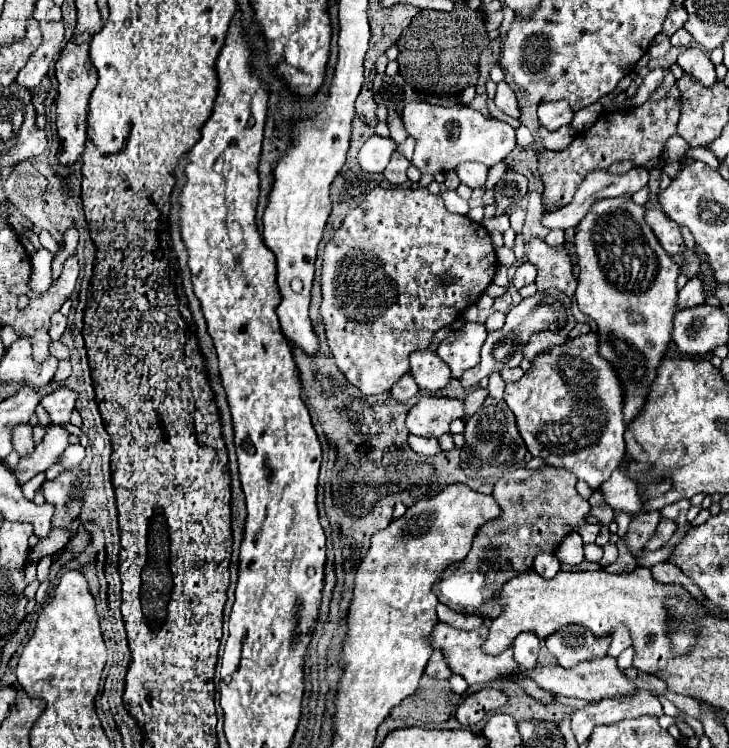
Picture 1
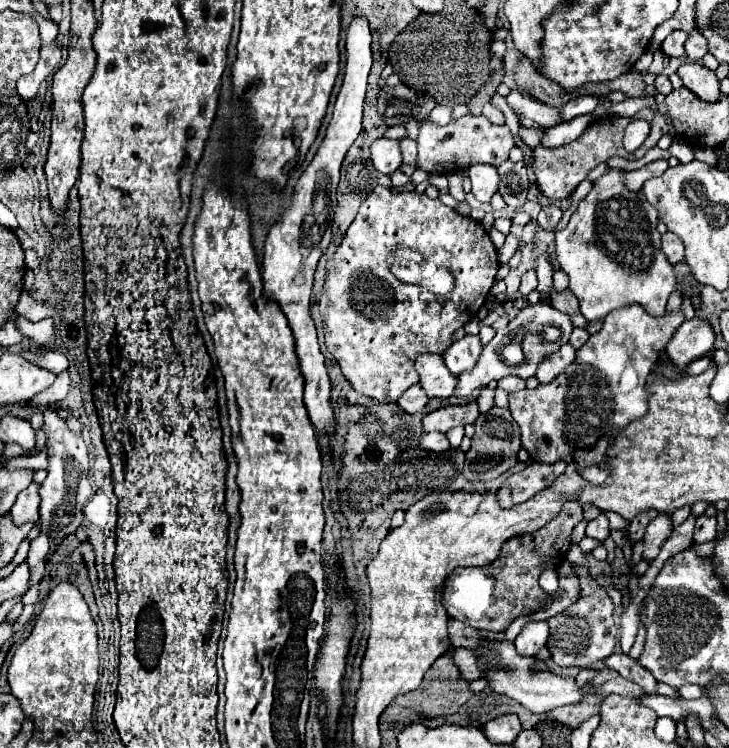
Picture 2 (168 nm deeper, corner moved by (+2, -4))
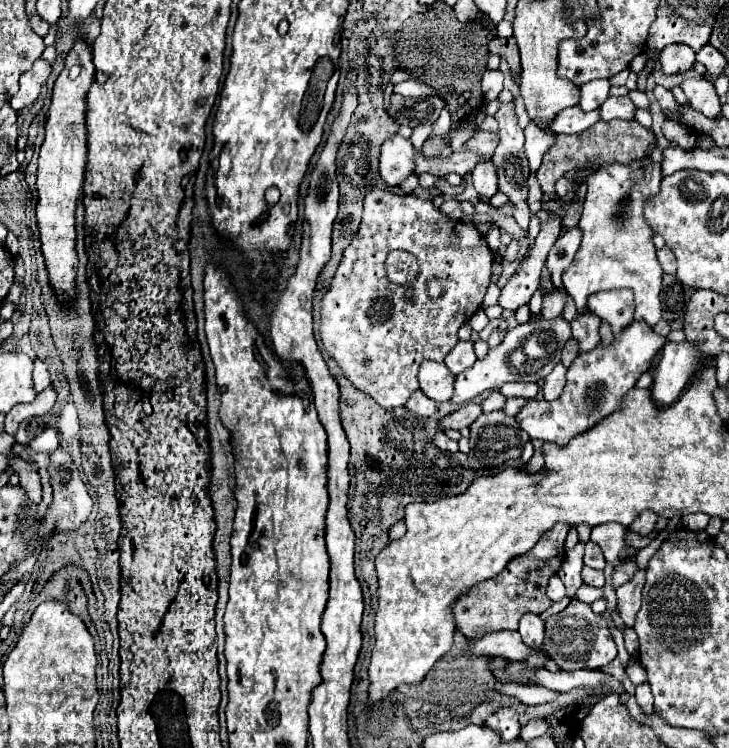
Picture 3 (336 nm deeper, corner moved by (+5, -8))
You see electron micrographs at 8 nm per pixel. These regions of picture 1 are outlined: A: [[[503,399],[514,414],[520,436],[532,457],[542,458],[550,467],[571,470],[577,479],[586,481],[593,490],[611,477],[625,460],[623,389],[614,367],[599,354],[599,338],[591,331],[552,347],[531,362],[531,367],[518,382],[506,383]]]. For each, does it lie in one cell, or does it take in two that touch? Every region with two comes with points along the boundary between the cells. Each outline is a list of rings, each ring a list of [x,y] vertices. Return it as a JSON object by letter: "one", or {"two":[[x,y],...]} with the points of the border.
{"A":"one"}

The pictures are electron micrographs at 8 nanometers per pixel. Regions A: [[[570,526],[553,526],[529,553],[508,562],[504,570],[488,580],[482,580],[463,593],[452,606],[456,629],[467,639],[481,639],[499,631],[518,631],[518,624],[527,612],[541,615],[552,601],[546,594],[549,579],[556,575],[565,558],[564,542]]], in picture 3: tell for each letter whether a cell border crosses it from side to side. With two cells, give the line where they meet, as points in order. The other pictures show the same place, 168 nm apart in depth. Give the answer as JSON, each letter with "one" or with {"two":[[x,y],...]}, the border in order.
{"A":"one"}

